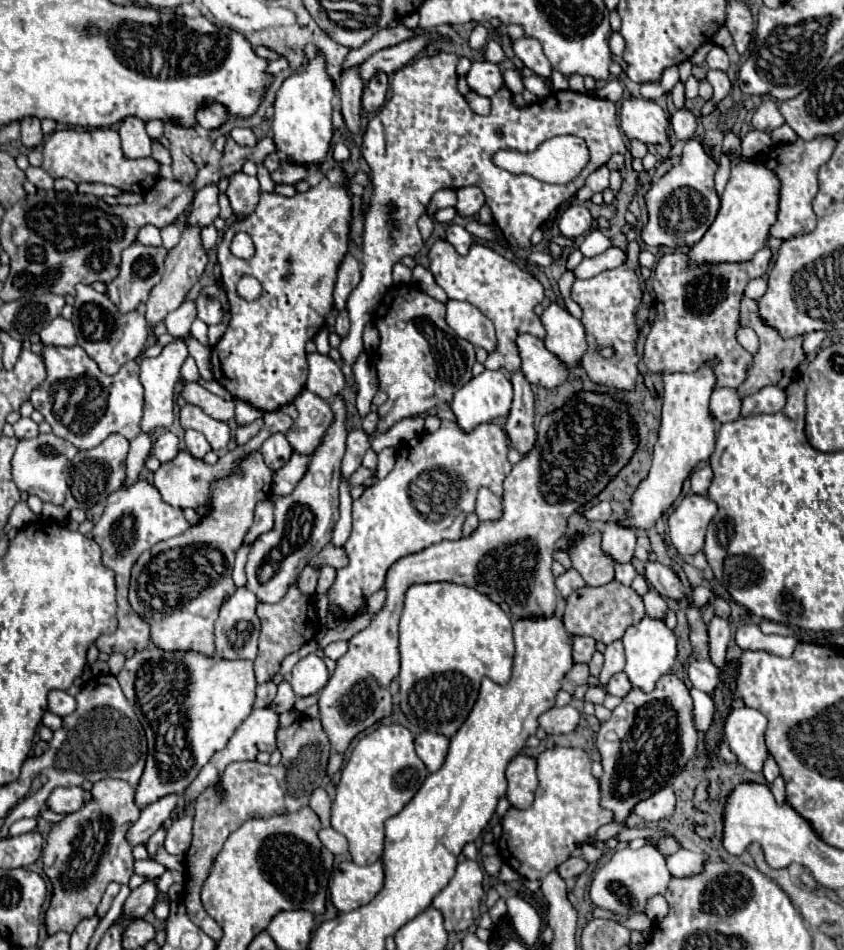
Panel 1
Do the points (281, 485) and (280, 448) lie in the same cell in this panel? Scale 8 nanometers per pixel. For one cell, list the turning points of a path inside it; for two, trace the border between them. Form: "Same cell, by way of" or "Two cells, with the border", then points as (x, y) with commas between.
Two cells, with the border (273, 472), (277, 471), (278, 469), (281, 469), (290, 460), (290, 457), (292, 456), (292, 453), (294, 451)

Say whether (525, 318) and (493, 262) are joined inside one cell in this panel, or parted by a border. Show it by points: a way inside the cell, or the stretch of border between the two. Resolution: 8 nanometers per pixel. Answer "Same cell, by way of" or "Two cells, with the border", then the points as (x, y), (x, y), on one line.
Same cell, by way of (506, 288)

